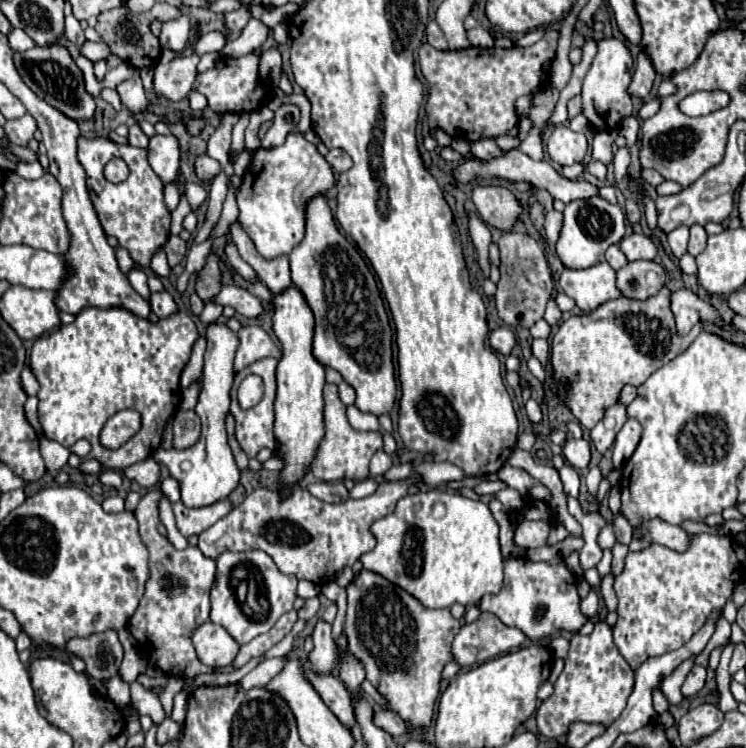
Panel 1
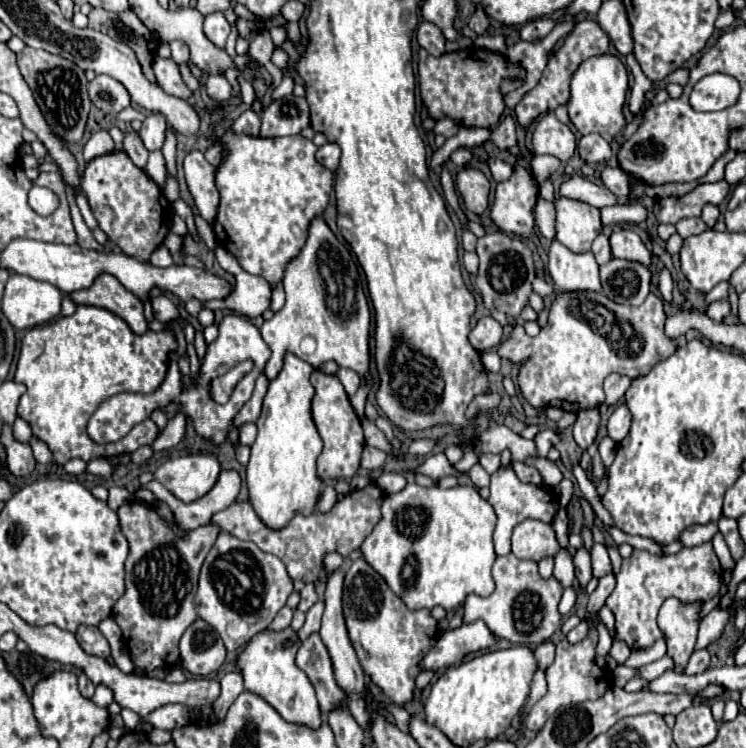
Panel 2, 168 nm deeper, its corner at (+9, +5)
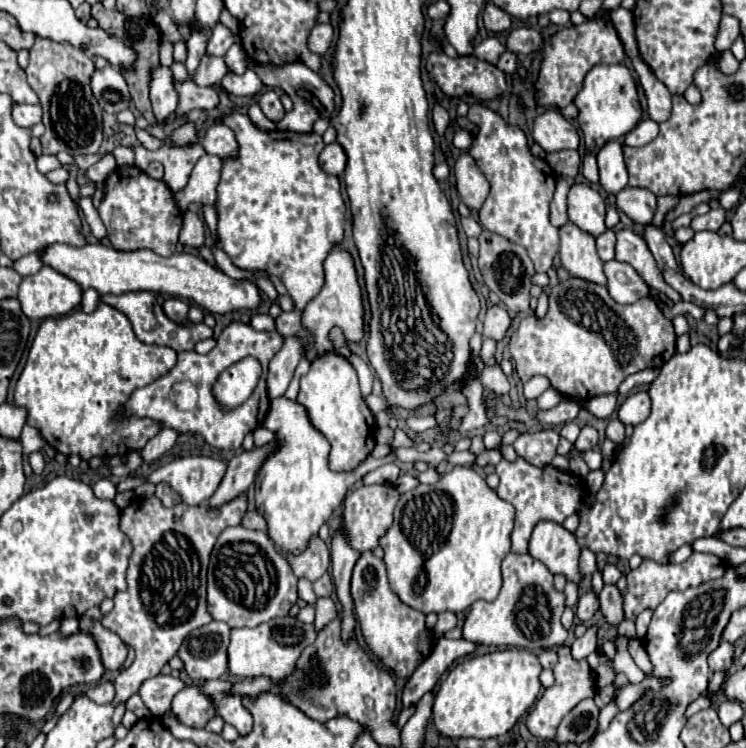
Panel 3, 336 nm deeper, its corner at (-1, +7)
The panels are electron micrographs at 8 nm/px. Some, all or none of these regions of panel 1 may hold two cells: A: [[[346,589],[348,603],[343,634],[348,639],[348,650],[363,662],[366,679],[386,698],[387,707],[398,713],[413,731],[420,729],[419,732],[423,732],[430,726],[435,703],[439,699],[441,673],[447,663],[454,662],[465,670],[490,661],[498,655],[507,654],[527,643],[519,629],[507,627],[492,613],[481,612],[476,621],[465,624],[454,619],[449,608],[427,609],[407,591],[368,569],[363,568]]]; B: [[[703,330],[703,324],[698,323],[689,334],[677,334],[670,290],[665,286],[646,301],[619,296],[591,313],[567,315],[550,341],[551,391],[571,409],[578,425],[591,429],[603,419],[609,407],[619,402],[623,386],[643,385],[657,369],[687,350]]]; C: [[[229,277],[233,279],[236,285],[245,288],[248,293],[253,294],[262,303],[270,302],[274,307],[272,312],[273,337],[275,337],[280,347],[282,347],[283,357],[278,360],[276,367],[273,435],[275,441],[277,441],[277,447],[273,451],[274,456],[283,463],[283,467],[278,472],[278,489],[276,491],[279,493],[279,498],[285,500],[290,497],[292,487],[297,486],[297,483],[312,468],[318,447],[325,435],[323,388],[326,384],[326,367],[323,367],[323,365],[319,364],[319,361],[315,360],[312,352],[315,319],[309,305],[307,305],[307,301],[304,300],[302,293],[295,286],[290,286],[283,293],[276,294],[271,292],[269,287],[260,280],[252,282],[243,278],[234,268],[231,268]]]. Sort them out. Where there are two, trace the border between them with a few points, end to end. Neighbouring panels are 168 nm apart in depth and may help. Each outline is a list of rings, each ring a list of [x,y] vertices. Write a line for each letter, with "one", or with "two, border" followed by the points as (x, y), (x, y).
A: two, border (463, 622), (450, 644), (452, 661)
B: one
C: one

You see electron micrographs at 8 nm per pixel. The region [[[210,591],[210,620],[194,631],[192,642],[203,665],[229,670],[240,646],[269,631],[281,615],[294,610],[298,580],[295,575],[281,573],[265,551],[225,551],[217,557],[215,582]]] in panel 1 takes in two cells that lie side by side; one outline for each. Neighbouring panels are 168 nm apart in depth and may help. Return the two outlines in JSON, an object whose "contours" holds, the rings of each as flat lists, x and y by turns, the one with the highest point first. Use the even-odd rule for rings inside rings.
{"contours":[[[225,551,217,557,215,582,210,591,210,621,221,625,236,644,243,646,272,629,281,615,294,610,298,580,295,575,281,573,265,551]],[[210,620,194,631,192,642,199,661,213,670,231,669,240,649,221,625]]]}

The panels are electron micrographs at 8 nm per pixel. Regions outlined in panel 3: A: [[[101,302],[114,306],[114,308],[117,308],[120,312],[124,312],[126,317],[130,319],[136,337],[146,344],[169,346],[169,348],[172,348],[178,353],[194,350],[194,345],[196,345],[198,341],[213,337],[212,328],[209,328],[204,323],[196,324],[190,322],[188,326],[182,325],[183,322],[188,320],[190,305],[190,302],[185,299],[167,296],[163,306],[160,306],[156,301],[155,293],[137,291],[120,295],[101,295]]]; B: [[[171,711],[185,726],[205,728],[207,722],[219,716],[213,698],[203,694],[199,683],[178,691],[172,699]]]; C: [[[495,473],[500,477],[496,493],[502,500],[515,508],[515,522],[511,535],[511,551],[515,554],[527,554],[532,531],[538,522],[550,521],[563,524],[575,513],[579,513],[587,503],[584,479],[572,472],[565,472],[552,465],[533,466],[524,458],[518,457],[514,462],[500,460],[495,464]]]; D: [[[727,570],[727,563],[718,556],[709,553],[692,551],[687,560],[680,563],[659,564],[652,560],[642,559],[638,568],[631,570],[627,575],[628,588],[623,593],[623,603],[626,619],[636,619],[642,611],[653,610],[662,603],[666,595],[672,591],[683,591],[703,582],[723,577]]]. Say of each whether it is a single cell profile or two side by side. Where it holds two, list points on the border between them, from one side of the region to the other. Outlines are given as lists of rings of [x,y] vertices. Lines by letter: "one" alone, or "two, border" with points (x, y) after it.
A: two, border (163, 306), (163, 311), (171, 319), (181, 323)
B: one
C: one
D: one

